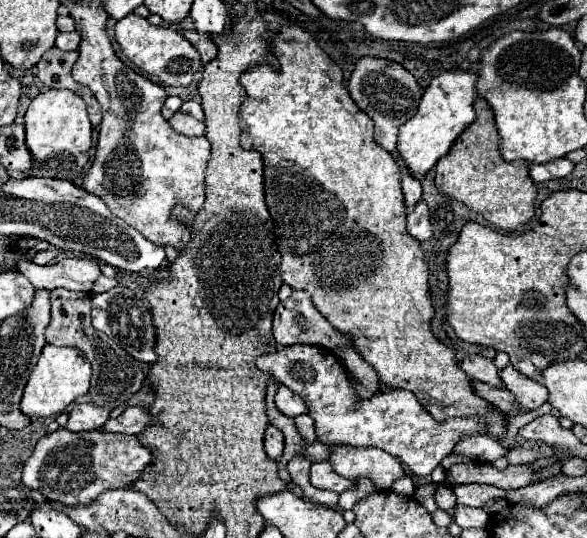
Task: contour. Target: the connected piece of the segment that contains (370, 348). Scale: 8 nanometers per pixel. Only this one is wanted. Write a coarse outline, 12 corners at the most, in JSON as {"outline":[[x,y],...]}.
{"outline":[[300,27],[240,77],[280,275],[426,411],[490,407],[430,327],[400,167]]}

